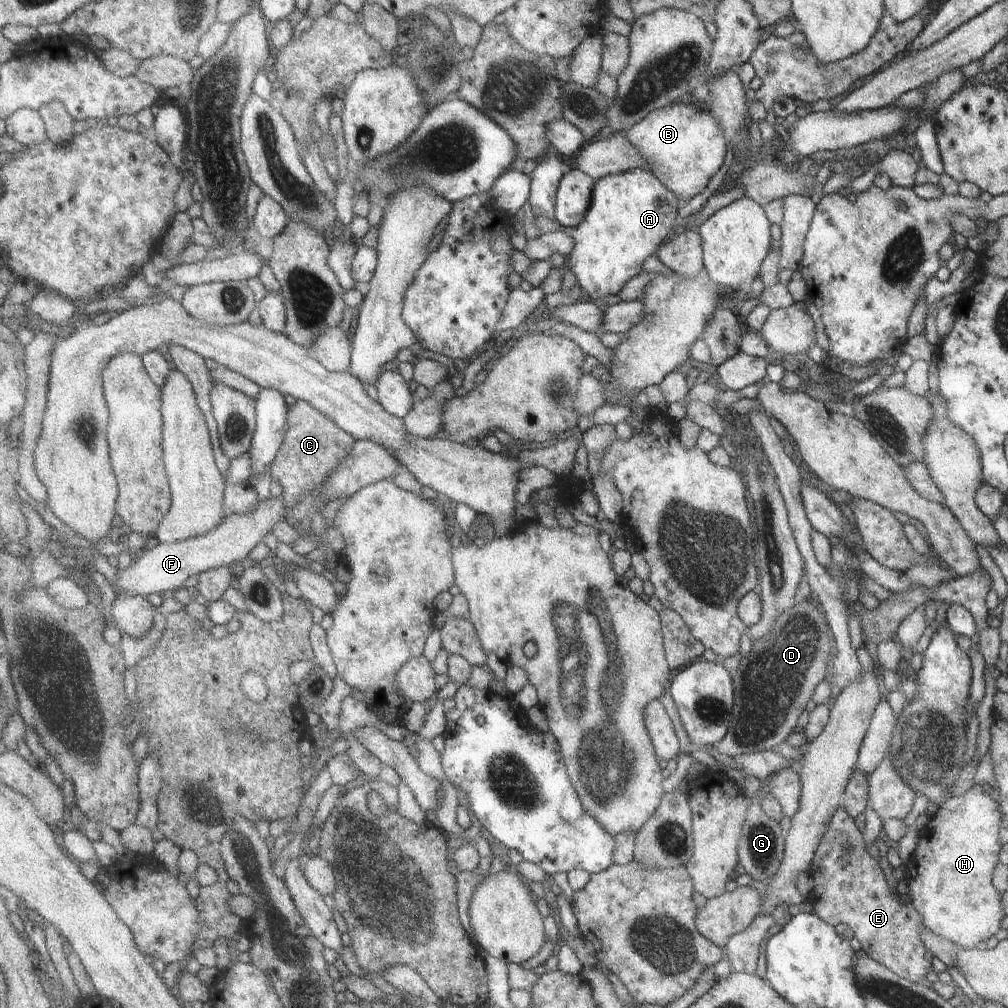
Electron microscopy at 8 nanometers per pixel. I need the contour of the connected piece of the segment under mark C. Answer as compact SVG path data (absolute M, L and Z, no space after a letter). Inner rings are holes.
M296 401L296 404L290 407L288 416L288 431L276 456L276 461L272 466L272 478L277 481L283 489L284 504L288 507L286 510L286 520L289 521L299 533L301 538L311 538L316 541L316 548L321 548L326 554L326 574L329 576L334 572L334 563L340 561L339 554L325 542L325 530L329 527L325 516L321 514L321 508L327 504L322 489L330 479L330 475L348 459L353 452L357 438L351 433L345 432L332 418L325 416L320 410L317 410L312 404L305 401Z

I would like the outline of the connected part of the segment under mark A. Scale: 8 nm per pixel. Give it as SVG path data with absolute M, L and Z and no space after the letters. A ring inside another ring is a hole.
M647 169L604 176L596 181L592 206L583 223L572 229L576 247L567 268L576 276L582 296L603 300L619 295L633 277L643 272L649 256L655 256L677 226L678 196Z

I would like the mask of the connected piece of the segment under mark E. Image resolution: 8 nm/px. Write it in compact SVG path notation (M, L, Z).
M839 806L831 815L820 843L814 850L808 873L814 882L808 901L813 907L815 916L832 927L836 924L845 924L851 928L853 936L859 941L860 950L869 958L882 964L895 976L921 984L919 980L925 977L927 970L931 969L930 959L933 957L921 944L919 936L920 930L923 928L921 917L912 906L907 907L905 904L899 903L897 894L891 895L889 893L878 861L868 855L868 849L864 848L861 832L855 827L853 819L843 807Z

